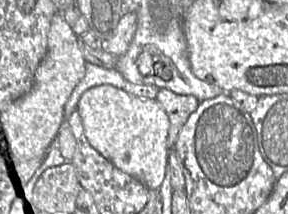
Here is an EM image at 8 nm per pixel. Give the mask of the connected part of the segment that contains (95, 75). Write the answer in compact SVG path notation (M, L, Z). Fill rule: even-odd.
M87 62L83 79L74 88L64 106L64 118L68 119L77 109L79 100L85 91L92 87L105 84L121 89L125 84L130 85L130 82L116 68L105 69Z

